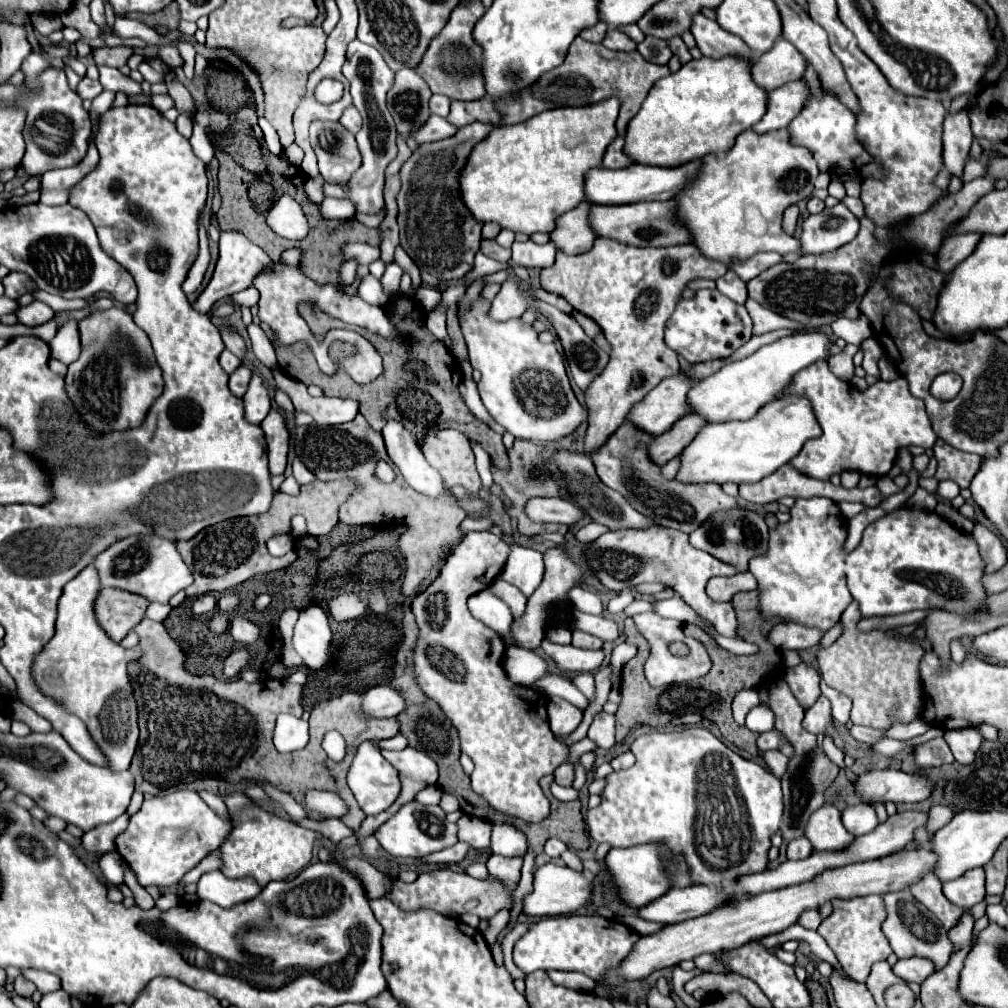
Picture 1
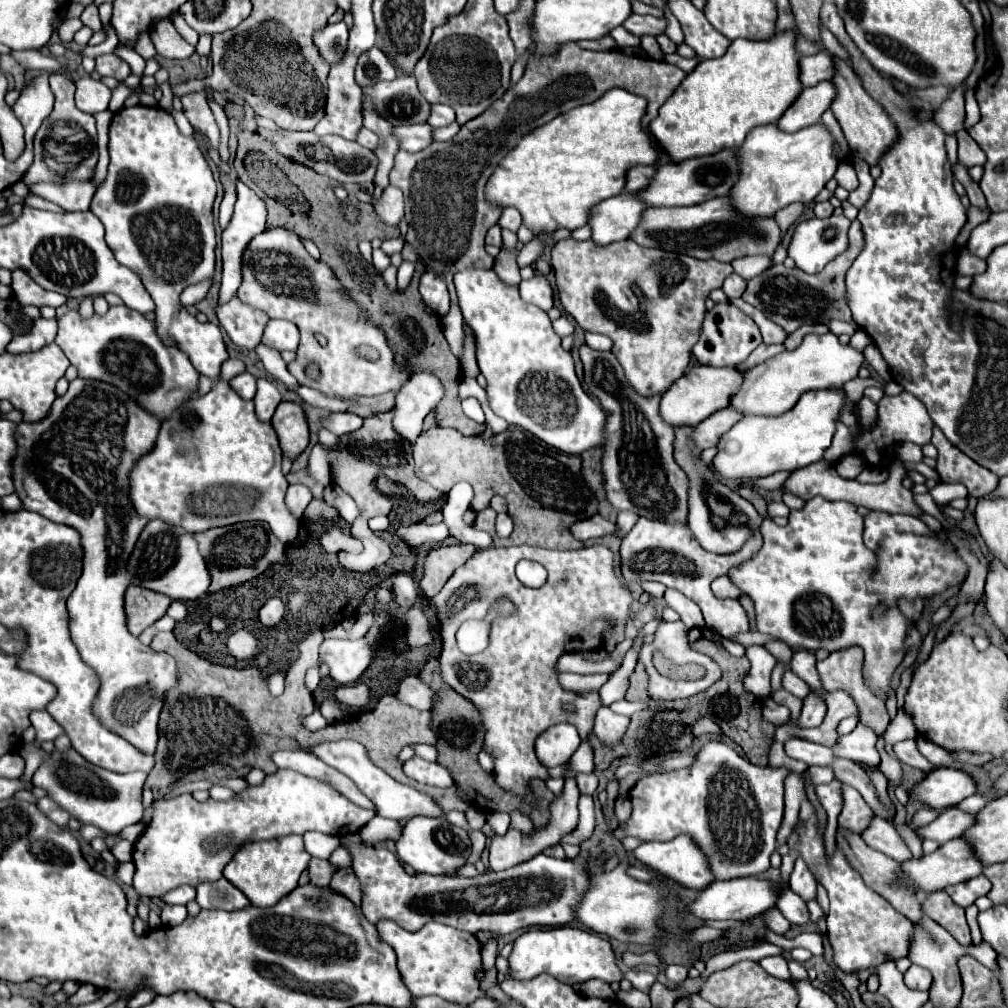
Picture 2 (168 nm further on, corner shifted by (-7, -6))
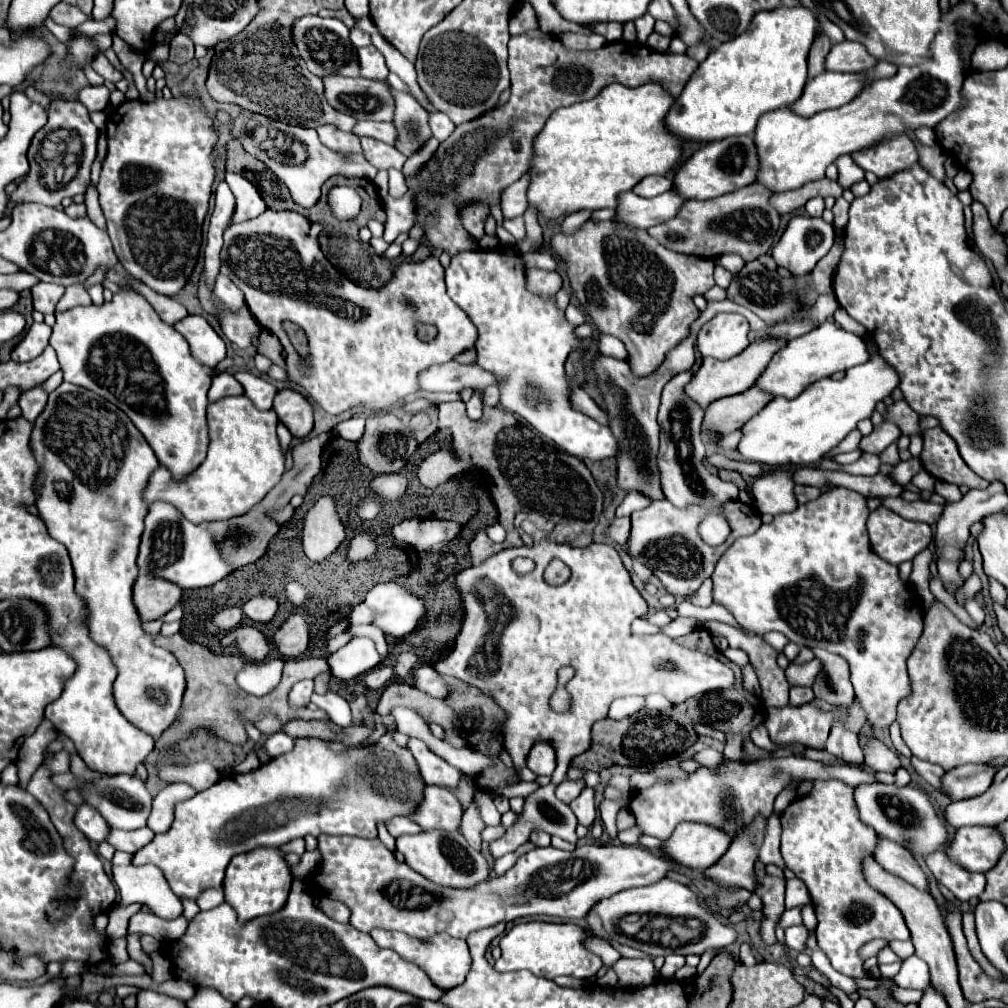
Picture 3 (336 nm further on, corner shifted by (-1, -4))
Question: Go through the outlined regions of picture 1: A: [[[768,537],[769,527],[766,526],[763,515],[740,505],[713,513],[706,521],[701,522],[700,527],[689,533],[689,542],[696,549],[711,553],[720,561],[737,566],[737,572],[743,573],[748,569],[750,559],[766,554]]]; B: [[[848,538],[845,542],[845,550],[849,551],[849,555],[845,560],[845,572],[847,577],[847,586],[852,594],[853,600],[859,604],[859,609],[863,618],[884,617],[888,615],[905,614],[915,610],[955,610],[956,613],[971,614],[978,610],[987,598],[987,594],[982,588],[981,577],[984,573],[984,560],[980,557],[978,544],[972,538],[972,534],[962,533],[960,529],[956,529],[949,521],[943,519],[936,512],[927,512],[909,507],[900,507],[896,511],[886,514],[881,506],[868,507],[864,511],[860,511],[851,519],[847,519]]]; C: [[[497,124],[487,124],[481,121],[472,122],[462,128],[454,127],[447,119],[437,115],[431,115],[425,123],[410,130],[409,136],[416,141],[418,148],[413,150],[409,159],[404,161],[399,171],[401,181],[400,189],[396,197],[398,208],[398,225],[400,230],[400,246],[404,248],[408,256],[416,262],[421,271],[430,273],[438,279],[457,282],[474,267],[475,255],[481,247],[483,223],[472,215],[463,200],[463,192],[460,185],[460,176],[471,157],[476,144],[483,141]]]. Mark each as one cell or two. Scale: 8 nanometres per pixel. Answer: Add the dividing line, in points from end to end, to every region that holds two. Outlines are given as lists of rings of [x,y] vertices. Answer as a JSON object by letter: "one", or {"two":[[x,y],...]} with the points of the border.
{"A":"one","B":{"two":[[887,514],[874,520],[862,532],[859,543],[849,551]]},"C":{"two":[[458,129],[450,136],[419,145]]}}

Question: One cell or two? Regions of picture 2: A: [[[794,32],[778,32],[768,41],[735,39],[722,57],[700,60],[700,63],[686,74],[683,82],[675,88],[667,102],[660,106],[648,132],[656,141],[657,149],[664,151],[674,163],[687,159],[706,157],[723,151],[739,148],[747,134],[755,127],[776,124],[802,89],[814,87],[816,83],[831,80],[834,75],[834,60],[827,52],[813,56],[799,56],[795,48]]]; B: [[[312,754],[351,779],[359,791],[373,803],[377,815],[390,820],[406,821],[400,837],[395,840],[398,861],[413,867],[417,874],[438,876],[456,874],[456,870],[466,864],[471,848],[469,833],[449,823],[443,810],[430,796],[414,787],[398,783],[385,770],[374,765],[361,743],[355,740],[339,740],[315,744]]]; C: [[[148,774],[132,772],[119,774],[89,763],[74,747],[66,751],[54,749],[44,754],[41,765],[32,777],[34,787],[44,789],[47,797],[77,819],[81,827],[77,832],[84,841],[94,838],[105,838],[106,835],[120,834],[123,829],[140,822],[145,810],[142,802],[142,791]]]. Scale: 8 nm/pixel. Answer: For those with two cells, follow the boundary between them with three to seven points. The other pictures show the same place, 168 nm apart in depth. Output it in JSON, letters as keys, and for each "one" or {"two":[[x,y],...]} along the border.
{"A":{"two":[[800,56],[797,62],[798,81],[802,88]]},"B":{"two":[[443,816],[418,815],[406,821]]},"C":{"two":[[81,824],[87,823],[97,826],[106,834]]}}

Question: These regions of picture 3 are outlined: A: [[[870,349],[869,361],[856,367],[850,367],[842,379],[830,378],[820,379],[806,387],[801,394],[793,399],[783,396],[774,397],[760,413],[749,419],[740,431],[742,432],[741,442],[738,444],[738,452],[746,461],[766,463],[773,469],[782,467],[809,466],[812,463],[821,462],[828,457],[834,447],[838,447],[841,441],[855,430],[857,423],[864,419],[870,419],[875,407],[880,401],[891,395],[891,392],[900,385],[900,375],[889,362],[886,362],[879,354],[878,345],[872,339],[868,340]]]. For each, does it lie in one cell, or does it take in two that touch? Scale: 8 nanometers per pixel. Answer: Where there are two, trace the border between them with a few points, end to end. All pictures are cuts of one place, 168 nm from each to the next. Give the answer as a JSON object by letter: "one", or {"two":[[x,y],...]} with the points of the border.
{"A":"one"}

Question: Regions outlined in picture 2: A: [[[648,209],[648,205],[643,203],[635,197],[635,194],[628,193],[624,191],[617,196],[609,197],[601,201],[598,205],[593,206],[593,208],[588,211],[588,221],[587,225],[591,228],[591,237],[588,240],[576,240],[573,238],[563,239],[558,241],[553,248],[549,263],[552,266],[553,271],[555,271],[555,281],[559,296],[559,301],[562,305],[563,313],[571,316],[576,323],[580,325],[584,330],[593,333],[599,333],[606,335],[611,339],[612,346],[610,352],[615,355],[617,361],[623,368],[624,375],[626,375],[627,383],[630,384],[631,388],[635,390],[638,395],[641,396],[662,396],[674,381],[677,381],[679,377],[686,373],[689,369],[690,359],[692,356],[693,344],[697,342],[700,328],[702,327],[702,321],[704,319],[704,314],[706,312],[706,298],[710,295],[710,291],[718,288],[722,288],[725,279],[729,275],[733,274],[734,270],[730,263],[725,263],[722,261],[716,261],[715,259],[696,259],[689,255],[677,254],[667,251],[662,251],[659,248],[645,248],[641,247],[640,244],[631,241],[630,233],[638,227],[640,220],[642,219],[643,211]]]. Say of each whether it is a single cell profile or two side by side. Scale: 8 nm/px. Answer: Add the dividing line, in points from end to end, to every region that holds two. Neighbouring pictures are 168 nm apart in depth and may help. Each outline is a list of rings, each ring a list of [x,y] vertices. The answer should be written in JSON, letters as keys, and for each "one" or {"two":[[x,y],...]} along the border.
{"A":{"two":[[590,237],[596,244],[602,246],[613,241],[629,238]]}}

